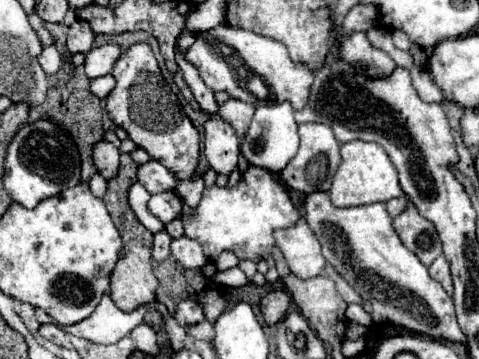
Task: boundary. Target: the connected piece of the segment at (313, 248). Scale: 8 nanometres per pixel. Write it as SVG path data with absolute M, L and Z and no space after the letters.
M300 216L298 222L288 228L274 230L274 238L296 276L312 278L324 270L326 260L320 252L320 242L306 224L304 216Z

